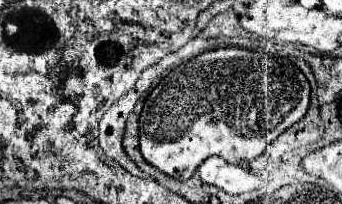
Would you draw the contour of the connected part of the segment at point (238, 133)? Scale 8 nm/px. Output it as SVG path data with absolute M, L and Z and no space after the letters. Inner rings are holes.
M240 47L212 49L178 65L152 89L140 113L140 151L162 173L176 179L190 179L196 167L210 155L218 155L228 163L260 157L270 141L304 117L308 103L308 79L290 61Z

